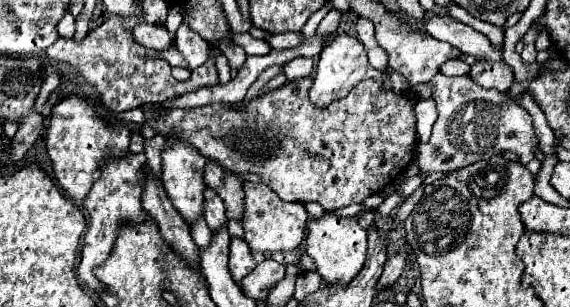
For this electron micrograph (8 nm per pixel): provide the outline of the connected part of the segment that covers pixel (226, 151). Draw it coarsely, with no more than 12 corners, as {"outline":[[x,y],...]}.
{"outline":[[311,77],[147,117],[283,201],[327,211],[413,161],[411,91]]}

